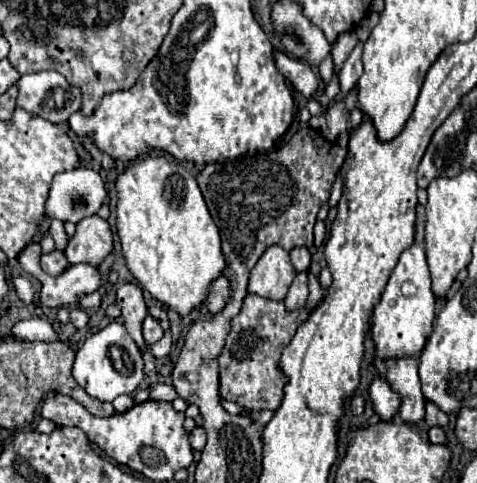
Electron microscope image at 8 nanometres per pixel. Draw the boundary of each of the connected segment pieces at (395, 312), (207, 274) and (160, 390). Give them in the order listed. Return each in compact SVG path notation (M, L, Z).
M413 243L399 255L389 283L373 309L373 319L373 339L379 357L417 355L425 347L435 319L435 295L431 291L425 249L419 243Z
M165 157L129 163L117 177L117 235L131 275L157 301L187 315L207 299L209 283L225 269L221 237L195 177Z
M157 383L157 385L153 385L153 387L151 387L149 397L151 397L153 401L173 401L173 399L177 397L177 393L175 393L175 389L173 389L171 385Z

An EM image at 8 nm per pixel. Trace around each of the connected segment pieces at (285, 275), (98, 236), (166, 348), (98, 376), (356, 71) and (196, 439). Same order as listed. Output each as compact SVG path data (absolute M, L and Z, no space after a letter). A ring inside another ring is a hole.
M271 245L249 275L249 293L265 299L285 299L287 289L295 277L295 269L289 259L289 251Z
M93 215L77 223L75 237L69 241L65 257L69 265L95 263L95 267L99 267L103 259L111 253L111 249L113 249L113 239L109 223Z
M160 320L160 324L165 331L165 338L162 337L160 341L151 346L153 356L158 359L165 358L170 353L173 344L170 323Z
M111 321L105 329L91 335L75 355L73 377L75 381L95 399L113 401L119 395L133 395L145 373L143 373L143 353L127 333L121 321Z
M357 43L357 47L351 51L351 55L347 57L347 61L343 63L343 67L339 71L339 83L341 83L343 93L349 93L357 85L359 77L363 75L361 51L363 51L363 43Z
M195 427L191 433L189 433L189 443L191 443L191 447L193 447L193 451L203 451L203 447L205 447L205 431L203 431L203 427Z

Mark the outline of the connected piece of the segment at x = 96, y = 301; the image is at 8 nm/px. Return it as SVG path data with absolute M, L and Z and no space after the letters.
M99 291L87 293L79 299L79 307L83 307L83 309L91 309L91 307L99 307L99 305L101 305L101 293Z

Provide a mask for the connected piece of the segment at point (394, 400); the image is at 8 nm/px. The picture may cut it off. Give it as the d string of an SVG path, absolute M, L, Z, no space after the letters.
M383 379L373 381L369 393L371 393L373 407L375 407L375 411L379 413L381 419L391 419L397 413L397 409L399 409L399 395L391 391L387 381L383 381Z

